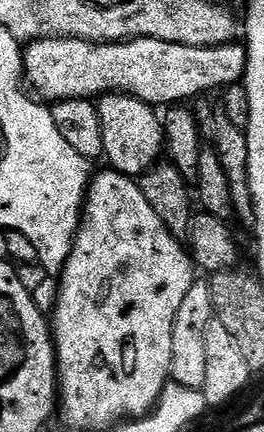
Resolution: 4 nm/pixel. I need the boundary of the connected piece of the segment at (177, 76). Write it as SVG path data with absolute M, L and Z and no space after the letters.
M152 38L118 40L95 44L93 40L34 40L24 48L24 72L27 81L41 92L45 101L92 100L109 94L133 96L153 106L167 106L188 102L194 96L212 94L212 91L229 88L244 79L248 65L248 49L243 43L233 42L203 48L182 46L174 42L162 42Z

